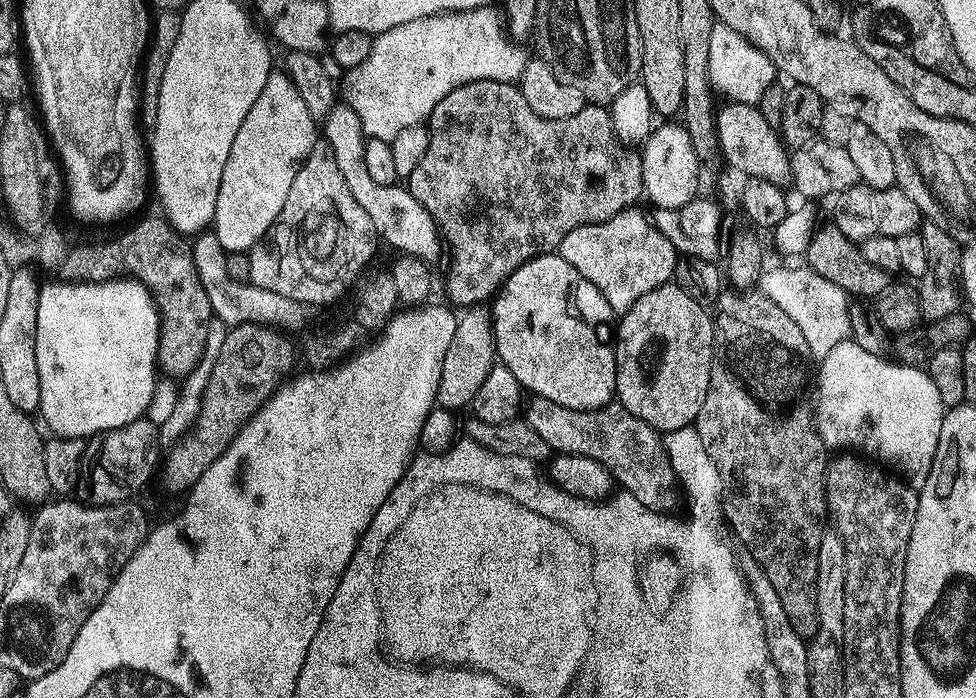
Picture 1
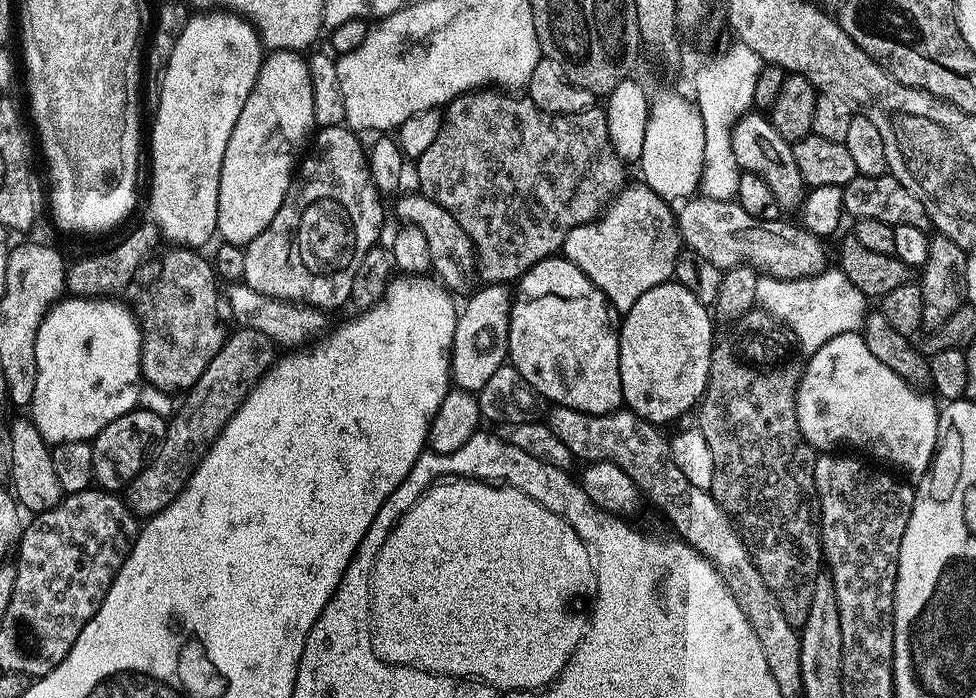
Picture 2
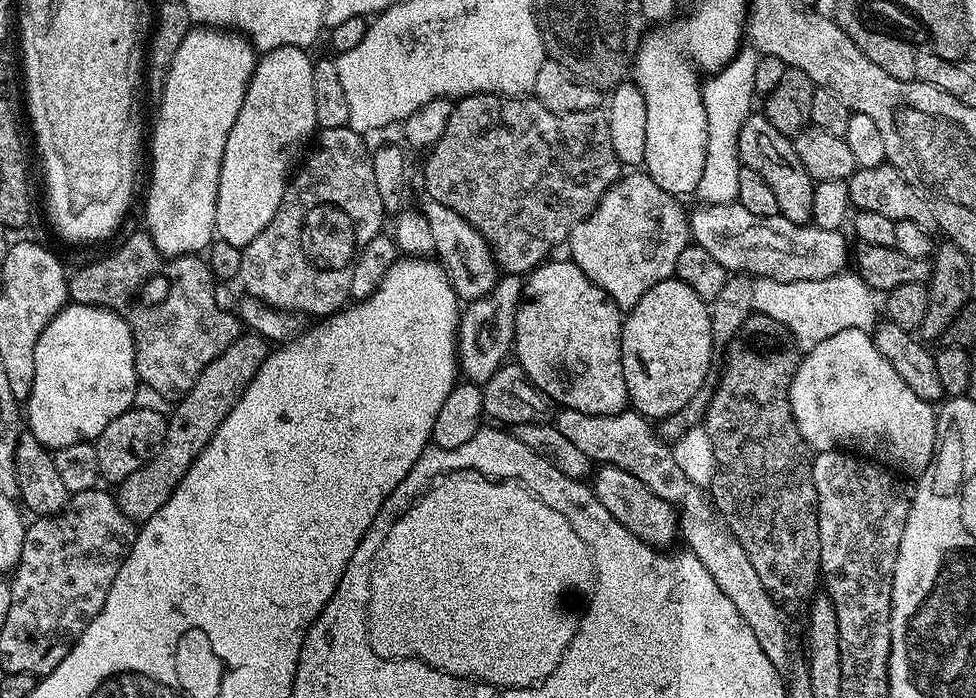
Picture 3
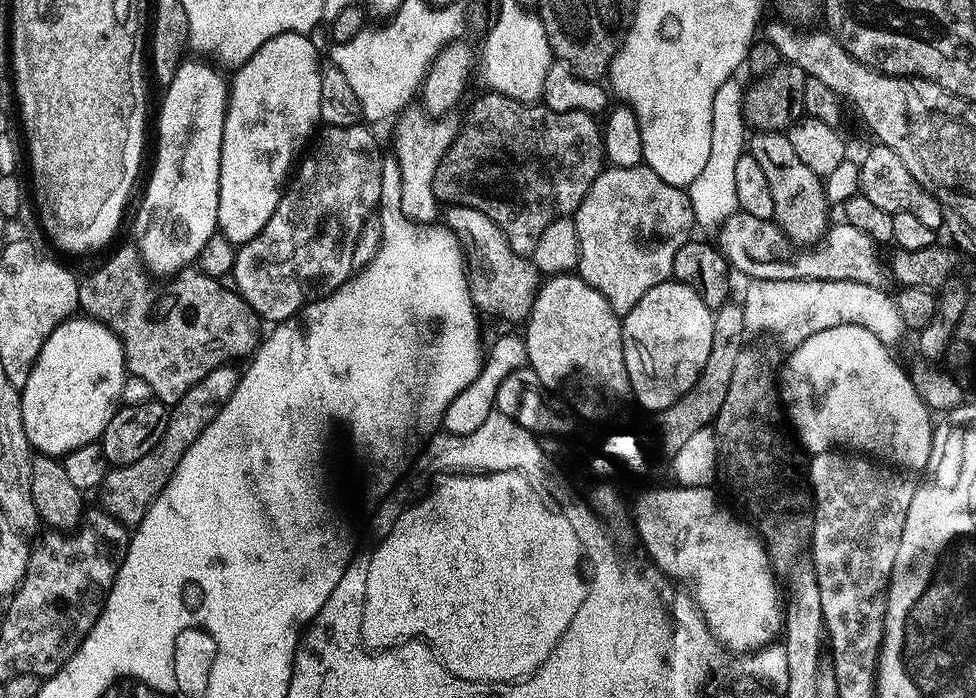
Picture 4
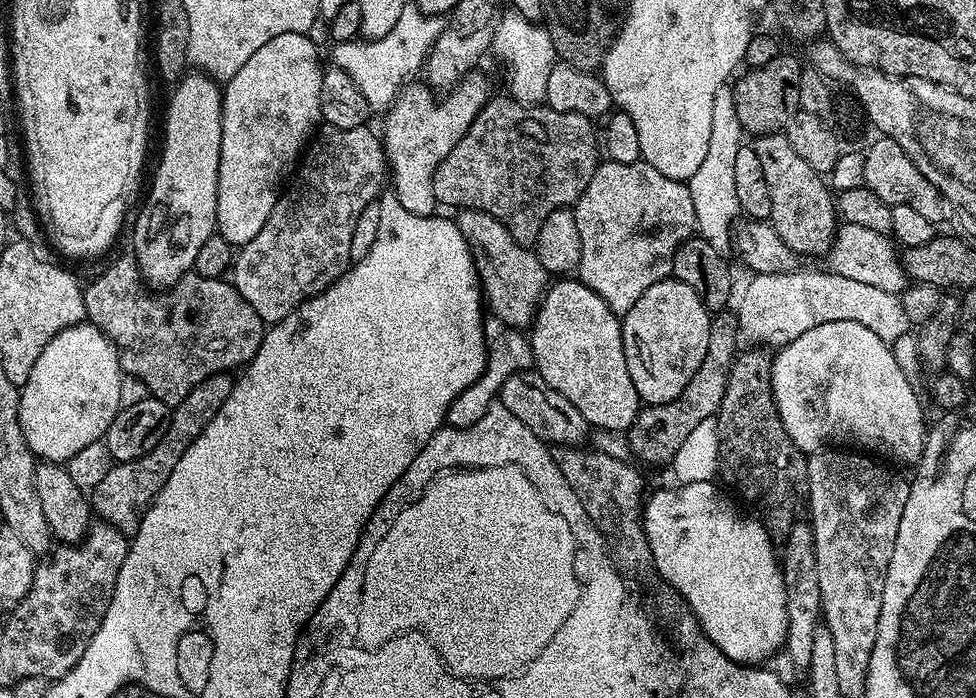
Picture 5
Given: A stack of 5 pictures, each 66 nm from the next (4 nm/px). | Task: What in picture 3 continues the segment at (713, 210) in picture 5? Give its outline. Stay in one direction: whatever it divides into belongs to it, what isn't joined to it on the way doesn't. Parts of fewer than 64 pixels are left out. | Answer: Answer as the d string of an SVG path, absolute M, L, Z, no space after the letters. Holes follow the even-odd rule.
M741 50L733 56L730 63L725 64L723 68L703 81L702 95L706 110L706 166L702 166L702 178L698 182L695 195L701 196L704 204L731 204L738 194L738 174L742 167L738 150L738 134L744 123L748 121L748 117L754 112L752 100L754 101L754 66L757 59L755 51Z

